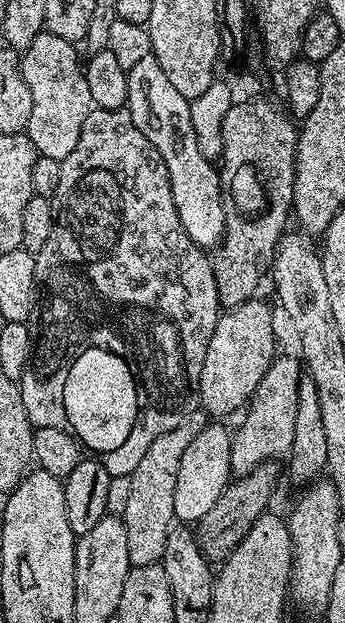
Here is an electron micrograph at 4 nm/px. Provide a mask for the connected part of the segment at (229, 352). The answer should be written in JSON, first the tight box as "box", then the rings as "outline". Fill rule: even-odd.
{"box":[198,296,276,419],"outline":[[[255,296],[244,304],[229,307],[219,317],[212,332],[212,340],[208,340],[208,352],[204,352],[204,368],[200,368],[198,401],[201,409],[215,419],[225,419],[225,414],[237,415],[249,403],[264,372],[268,372],[276,357],[274,314],[269,304],[260,299]]]}

